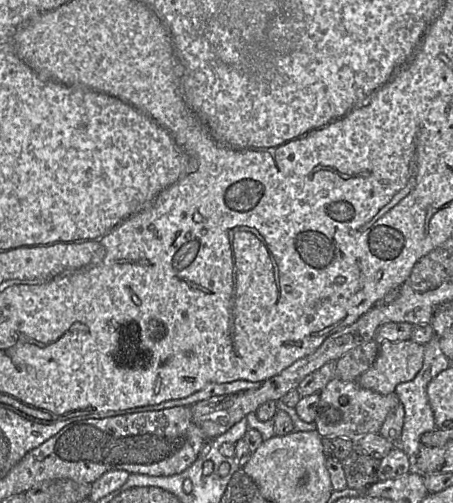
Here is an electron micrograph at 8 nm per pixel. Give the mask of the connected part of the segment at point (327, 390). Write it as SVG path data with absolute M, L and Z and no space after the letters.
M337 376L319 392L320 409L335 408L340 411L340 420L337 423L325 423L316 420L317 431L324 438L335 435L337 438L346 438L355 441L366 434L379 434L388 413L400 402L396 393L382 395L370 389L363 388L358 381L342 381Z

